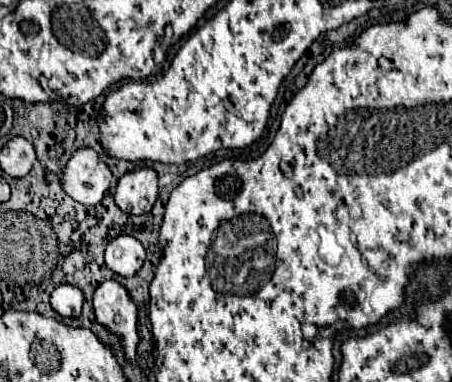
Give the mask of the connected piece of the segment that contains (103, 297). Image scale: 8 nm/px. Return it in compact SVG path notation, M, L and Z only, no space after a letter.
M104 281L94 291L94 315L96 321L106 327L110 333L118 335L122 339L126 361L134 363L136 357L136 345L138 345L138 309L128 295L128 291L116 283L116 281Z

